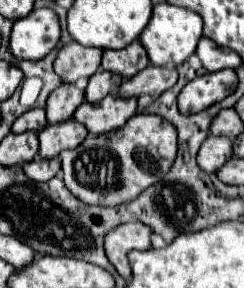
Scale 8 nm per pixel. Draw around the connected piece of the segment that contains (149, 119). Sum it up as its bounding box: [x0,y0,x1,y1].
[60,113,178,205]

